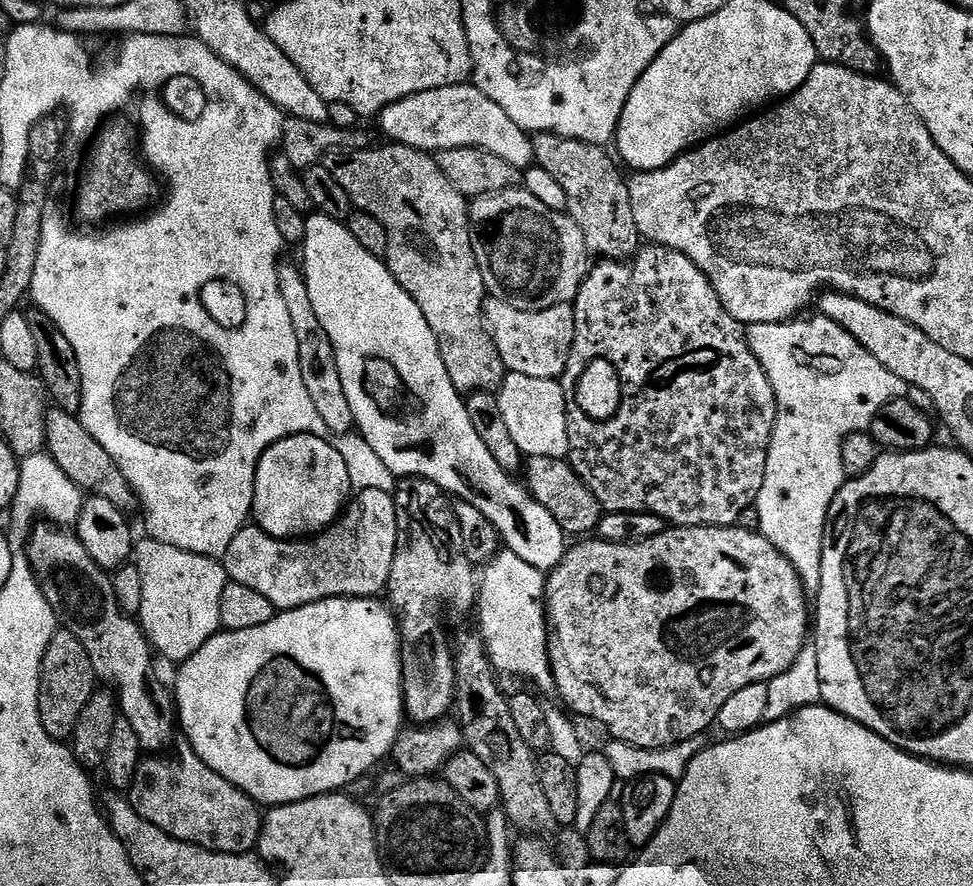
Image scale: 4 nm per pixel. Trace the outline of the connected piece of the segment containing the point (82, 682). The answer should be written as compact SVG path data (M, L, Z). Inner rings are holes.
M57 630L50 638L50 646L46 646L40 667L38 710L46 734L55 740L67 741L75 733L78 718L97 688L96 671L90 662L90 654L86 654L86 646L82 646L74 634Z

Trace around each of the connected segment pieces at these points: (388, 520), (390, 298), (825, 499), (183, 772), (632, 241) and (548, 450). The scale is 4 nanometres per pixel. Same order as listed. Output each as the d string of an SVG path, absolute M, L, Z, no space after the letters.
M362 489L357 491L355 495L349 499L345 509L340 513L340 517L335 520L329 528L325 528L323 532L311 537L301 538L299 540L279 540L270 534L266 534L262 529L255 526L246 526L238 534L234 534L234 542L230 542L230 546L226 550L226 554L222 558L222 563L227 572L227 579L234 584L242 586L250 586L250 590L254 590L258 594L262 594L262 598L267 598L277 610L291 610L301 608L307 604L313 604L319 600L329 600L330 598L342 598L343 596L351 596L353 598L376 598L387 589L388 579L390 578L390 570L394 566L394 554L396 553L396 543L398 542L398 514L396 513L396 497L393 493L387 493L381 490Z
M309 215L306 219L306 234L304 235L302 251L304 251L302 271L306 278L306 290L310 290L310 302L314 302L314 314L318 314L318 322L322 322L322 330L326 330L330 342L334 346L338 374L342 374L342 390L346 390L346 398L350 401L350 410L356 419L355 427L370 444L371 449L378 454L379 458L382 458L382 462L397 478L406 476L426 478L430 482L434 482L449 497L465 500L470 502L470 506L482 510L482 514L486 514L486 518L490 518L490 522L494 522L503 547L507 551L518 554L518 558L522 558L522 562L530 562L530 566L534 566L539 572L545 574L551 572L553 568L558 566L558 562L562 562L564 557L566 533L562 530L562 526L558 526L558 522L554 522L552 515L530 495L523 483L517 482L515 484L512 481L515 479L509 473L504 472L502 466L498 466L498 462L494 462L490 450L486 450L482 438L478 438L474 425L470 423L470 414L466 414L465 397L454 386L454 382L450 382L450 374L446 374L446 362L440 353L440 343L434 330L430 330L430 322L426 322L426 314L422 314L422 310L418 310L418 302L414 302L414 298L410 298L410 294L406 294L406 290L402 290L402 286L398 286L394 274L390 274L387 263L381 257L370 254L370 250L362 250L358 238L354 238L354 234L350 234L347 223L329 216Z
M813 314L809 320L793 318L782 324L749 324L746 328L750 350L766 370L776 395L776 425L766 458L766 478L754 505L760 519L758 531L794 566L805 589L819 589L822 582L822 546L830 502L844 484L842 448L844 439L855 432L868 432L872 419L891 400L907 397L909 385L890 374L870 350L861 346L838 322Z
M186 742L181 743L176 756L169 760L163 760L164 758L163 755L156 754L141 759L136 767L132 787L126 792L126 799L132 809L146 822L158 826L158 830L170 834L170 838L205 848L207 852L225 852L235 856L251 853L260 843L261 805L238 790L238 786L226 782L222 774L210 770L210 766L206 766L206 762L202 762L202 758L198 758L196 751Z
M537 132L532 136L535 163L554 178L566 193L567 213L582 230L582 238L593 257L605 260L632 259L642 247L638 222L634 222L634 206L630 206L630 190L626 176L616 169L617 161L607 156L598 144L587 144L553 132Z
M508 372L498 389L502 418L514 438L514 446L525 457L565 459L568 455L568 415L564 388L559 379L526 378L526 374Z

